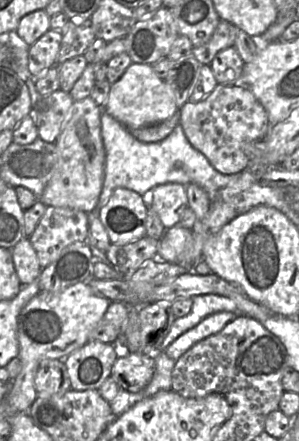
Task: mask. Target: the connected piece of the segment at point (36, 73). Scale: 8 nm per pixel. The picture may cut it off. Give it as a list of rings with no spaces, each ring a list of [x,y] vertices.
[[[49,29],[29,47],[28,68],[34,77],[39,77],[56,65],[62,33]]]

